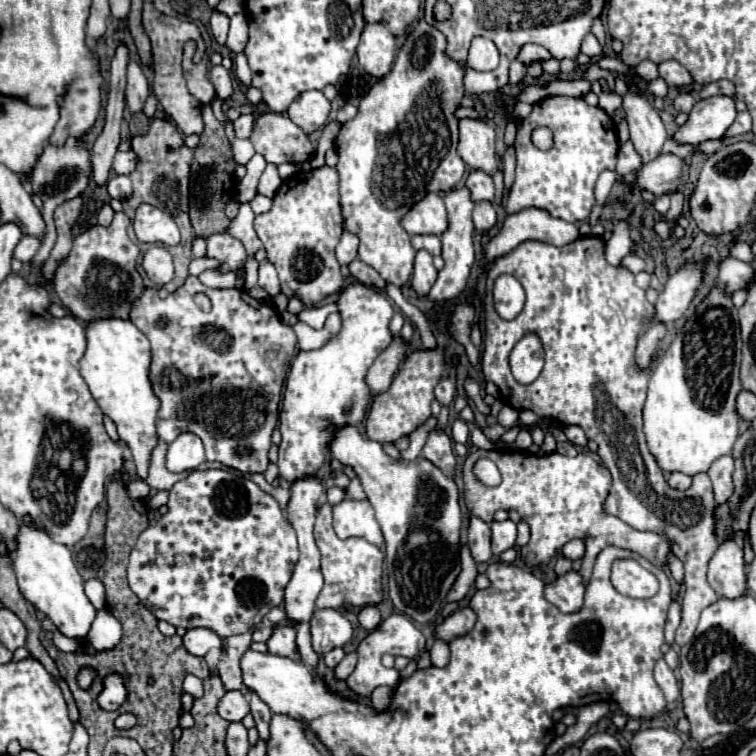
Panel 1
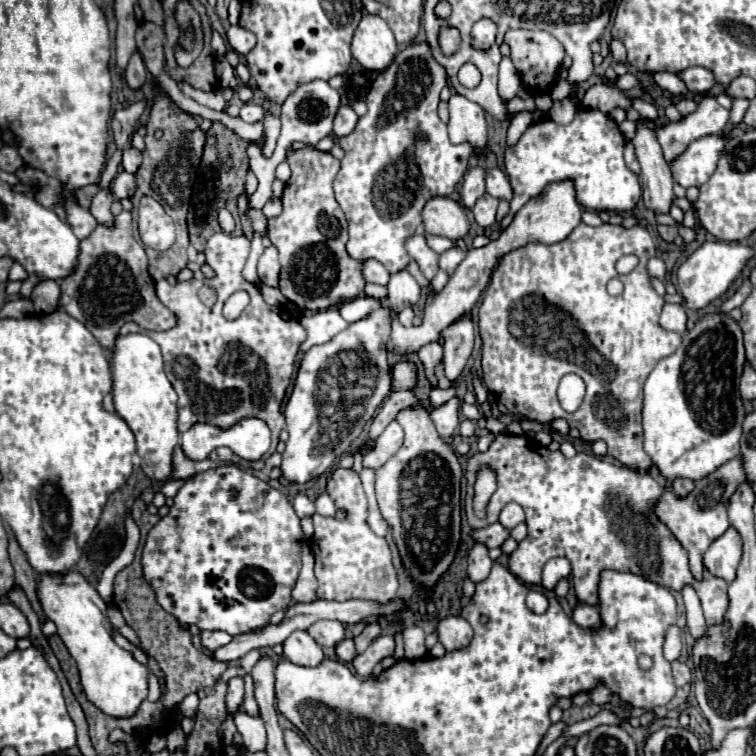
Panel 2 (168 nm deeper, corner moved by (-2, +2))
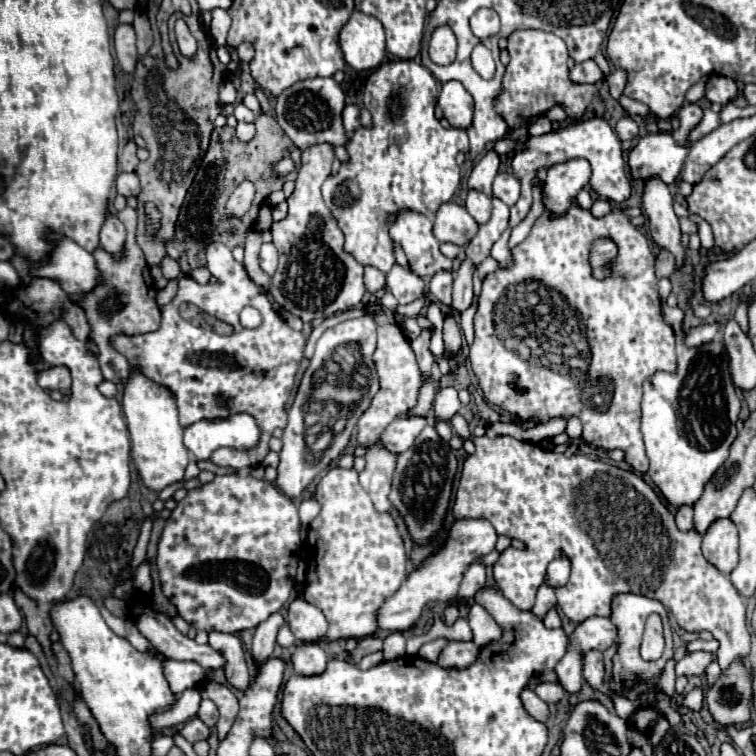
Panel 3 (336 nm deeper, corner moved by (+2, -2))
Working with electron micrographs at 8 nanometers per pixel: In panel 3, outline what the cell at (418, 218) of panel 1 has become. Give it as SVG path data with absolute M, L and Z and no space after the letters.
M446 202L438 208L434 218L434 236L438 242L454 242L456 246L468 244L478 232L476 220L466 212L466 208Z

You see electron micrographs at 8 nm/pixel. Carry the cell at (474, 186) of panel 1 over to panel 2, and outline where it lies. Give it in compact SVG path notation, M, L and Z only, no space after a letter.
M500 168L488 170L486 192L490 196L494 196L494 198L504 198L504 200L512 200L512 196L514 196L512 186L510 186L510 180L508 180L508 176Z

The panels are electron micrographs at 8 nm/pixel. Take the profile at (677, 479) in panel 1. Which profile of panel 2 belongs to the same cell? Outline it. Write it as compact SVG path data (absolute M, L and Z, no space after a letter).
M678 478L678 480L672 482L672 490L676 492L678 498L684 498L684 496L688 496L694 490L694 482L692 480L684 480L684 478Z

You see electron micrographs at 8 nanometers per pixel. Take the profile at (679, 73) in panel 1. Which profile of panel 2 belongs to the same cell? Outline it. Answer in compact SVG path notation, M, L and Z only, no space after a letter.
M694 66L694 68L680 72L680 78L686 82L688 90L694 94L706 94L712 86L716 86L712 72L706 68L700 68L700 66Z

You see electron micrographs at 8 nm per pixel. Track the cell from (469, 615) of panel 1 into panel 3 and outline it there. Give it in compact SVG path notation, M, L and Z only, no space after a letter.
M450 640L444 650L440 652L440 658L436 660L438 666L442 668L466 668L476 660L476 644L474 642L454 642Z

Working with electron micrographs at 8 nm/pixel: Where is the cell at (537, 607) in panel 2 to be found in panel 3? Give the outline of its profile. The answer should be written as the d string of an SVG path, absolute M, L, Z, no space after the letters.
M482 436L472 438L472 442L476 444L476 452L464 462L452 512L456 520L484 518L498 534L518 538L526 544L524 550L506 548L502 558L494 564L496 588L500 588L500 592L504 592L516 608L532 610L546 566L554 558L568 558L572 574L570 582L560 588L560 609L572 622L578 624L588 616L610 616L610 600L614 594L636 592L660 600L668 610L672 610L676 622L684 630L712 632L712 636L720 642L718 660L722 670L728 668L732 660L750 652L744 598L740 598L736 588L732 588L728 576L704 560L700 552L702 536L698 532L680 532L674 524L674 514L638 474L586 455L574 454L572 458L566 458L564 454L540 450L538 444L522 442L512 436Z

